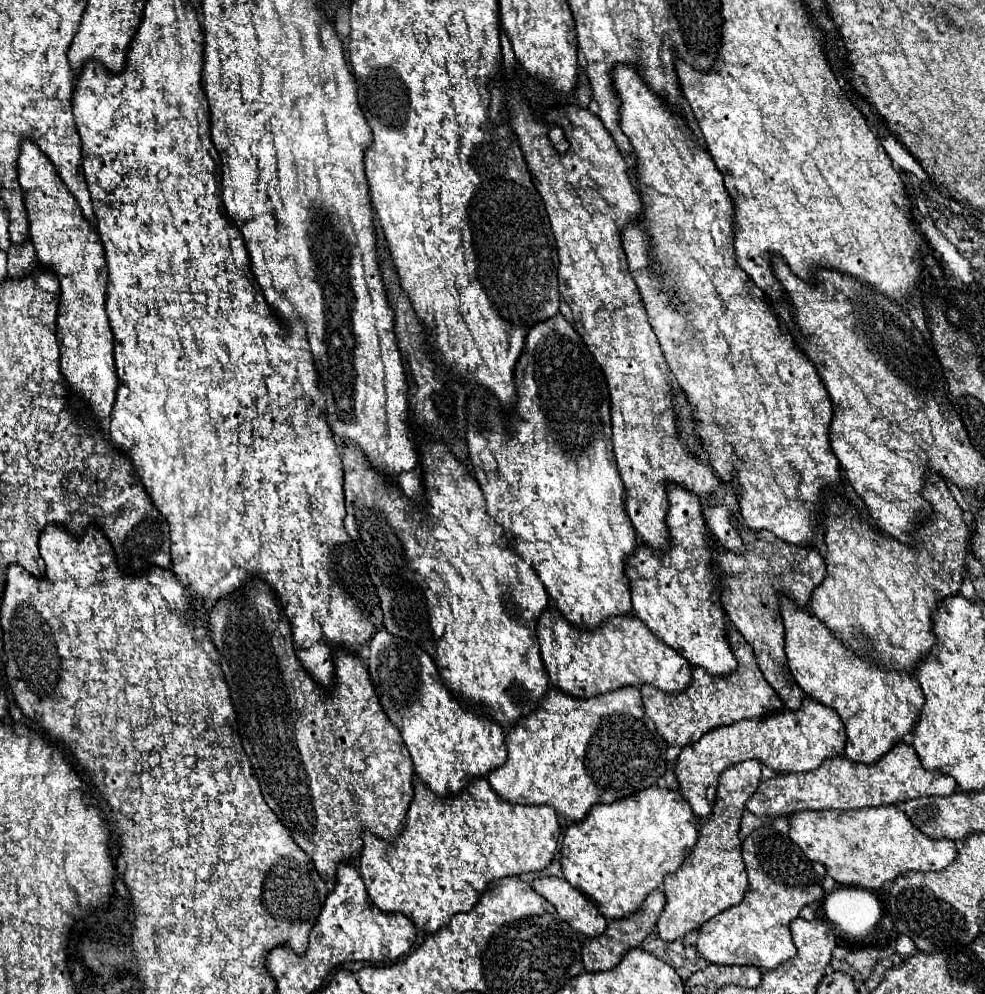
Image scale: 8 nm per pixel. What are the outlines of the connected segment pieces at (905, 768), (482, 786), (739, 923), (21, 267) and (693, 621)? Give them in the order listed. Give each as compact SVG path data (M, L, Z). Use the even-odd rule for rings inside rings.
M900 741L896 747L882 755L876 763L854 763L848 757L828 757L814 771L806 773L778 773L760 783L756 793L746 801L746 809L758 817L784 817L804 809L862 809L878 805L900 805L908 799L924 795L952 795L956 791L954 777L932 773L922 767L912 745Z
M414 775L412 781L414 797L408 807L400 837L390 843L374 833L362 833L364 845L360 855L360 875L370 899L382 911L404 913L414 921L416 927L426 929L426 933L436 933L440 927L448 925L456 913L470 911L490 881L518 877L526 871L542 871L550 865L558 849L560 835L558 817L550 805L514 805L504 801L486 779L474 779L460 793L446 799L434 795L418 779L418 775Z
M770 825L754 829L742 841L742 859L748 873L750 891L744 899L718 913L700 927L698 953L718 965L756 965L774 969L782 961L796 957L796 947L790 937L790 923L800 909L824 897L818 881L824 881L826 869L820 863L806 859L802 849L788 835L774 831Z
M24 241L24 247L12 245L10 253L8 253L8 277L22 277L36 263L38 263L38 259L34 253L32 241Z
M668 483L666 527L670 545L666 551L640 543L626 559L626 577L630 581L632 611L650 631L668 647L688 659L690 665L704 667L714 675L726 675L736 669L736 659L726 641L726 611L720 603L720 583L712 573L710 549L706 545L706 527L696 493L682 485Z

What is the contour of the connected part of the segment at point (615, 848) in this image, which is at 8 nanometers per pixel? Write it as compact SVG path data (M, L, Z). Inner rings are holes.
M652 787L612 805L594 805L588 819L566 829L560 863L564 879L592 899L606 919L622 919L636 909L648 893L662 887L664 875L678 871L696 845L696 815L674 789Z

